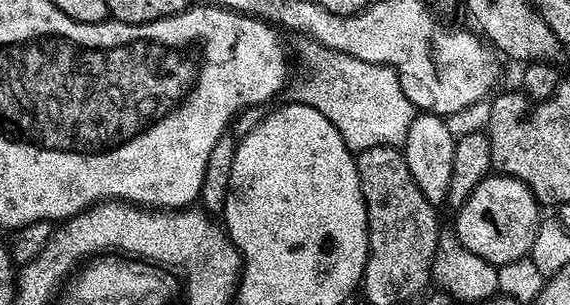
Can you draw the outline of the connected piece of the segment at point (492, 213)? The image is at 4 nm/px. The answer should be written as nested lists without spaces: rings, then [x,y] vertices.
[[[490,175],[466,199],[464,206],[455,214],[454,226],[457,238],[474,253],[488,260],[494,266],[502,266],[514,260],[527,258],[532,251],[532,244],[540,231],[542,220],[542,206],[536,200],[536,196],[530,191],[526,183],[522,183],[513,177],[503,175]]]

